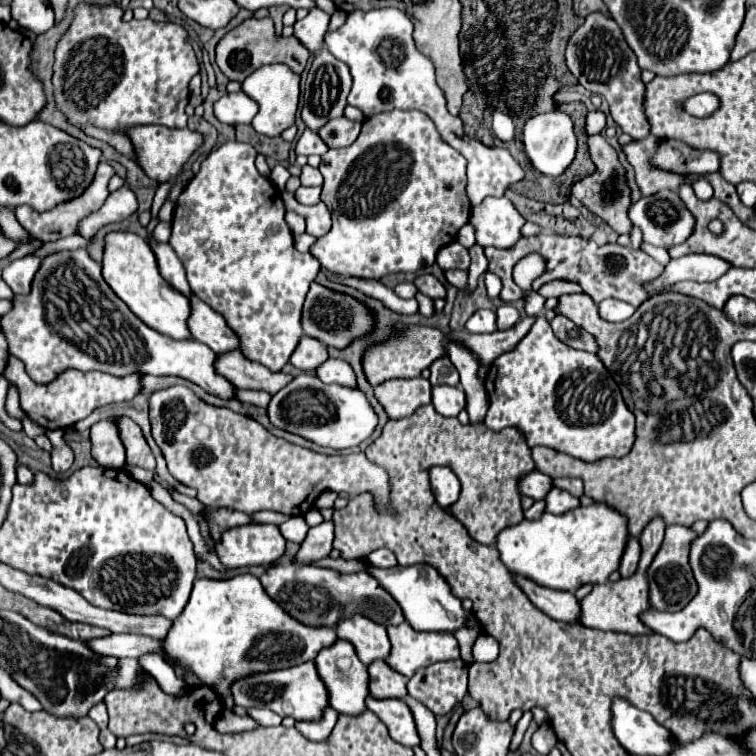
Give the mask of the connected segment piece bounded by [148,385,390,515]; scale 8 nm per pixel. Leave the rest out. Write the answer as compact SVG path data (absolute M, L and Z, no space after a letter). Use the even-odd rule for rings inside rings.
M184 385L158 389L150 395L148 403L150 403L152 437L162 449L162 455L168 463L168 471L180 483L194 487L198 491L198 499L206 507L228 507L242 513L256 513L270 509L286 515L304 515L312 509L316 497L326 489L332 489L336 493L344 491L348 495L360 495L364 491L370 491L374 493L380 509L388 507L388 493L390 493L388 475L386 471L382 471L382 467L370 463L364 457L364 453L324 455L298 447L294 443L288 443L286 439L272 435L268 429L264 429L258 421L250 417L238 415L226 407L214 407L204 403Z

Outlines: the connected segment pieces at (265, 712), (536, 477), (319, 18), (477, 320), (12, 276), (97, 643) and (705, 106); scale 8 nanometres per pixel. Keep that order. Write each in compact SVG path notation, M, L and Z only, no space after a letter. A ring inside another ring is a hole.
M248 709L248 713L250 713L250 717L254 717L264 727L272 727L272 725L282 723L282 717L276 715L274 711L270 711L270 709Z
M532 471L530 475L526 475L526 479L522 479L522 495L536 499L544 499L546 493L552 489L552 477L540 473L540 471Z
M312 7L302 21L294 23L294 35L300 39L300 43L308 47L308 51L316 53L322 47L322 39L328 29L328 23L330 23L330 15L318 7Z
M478 309L466 321L466 331L468 333L492 333L492 331L496 331L496 313L490 309Z
M26 255L22 259L16 259L8 263L2 271L2 279L8 283L8 287L14 291L14 295L28 295L32 279L36 271L40 269L42 259L36 255Z
M112 633L108 637L100 637L100 639L88 639L86 645L98 653L98 655L110 655L116 659L124 659L124 657L138 657L144 655L146 651L154 651L162 655L162 645L156 639L146 639L142 635L120 635L120 633Z
M716 95L690 97L690 99L684 101L684 107L692 117L700 117L700 119L710 117L716 111Z

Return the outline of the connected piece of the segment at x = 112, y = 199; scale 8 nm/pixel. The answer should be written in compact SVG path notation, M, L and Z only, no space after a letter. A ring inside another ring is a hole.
M122 185L118 191L110 193L110 197L106 199L106 203L102 205L100 211L88 215L88 219L84 219L80 223L78 233L84 235L84 237L92 237L92 235L96 235L98 229L102 229L102 227L106 227L110 223L124 221L136 209L138 209L138 201L136 201L134 191L128 185Z

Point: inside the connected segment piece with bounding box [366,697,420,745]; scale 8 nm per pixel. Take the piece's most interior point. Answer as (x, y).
(394, 713)

